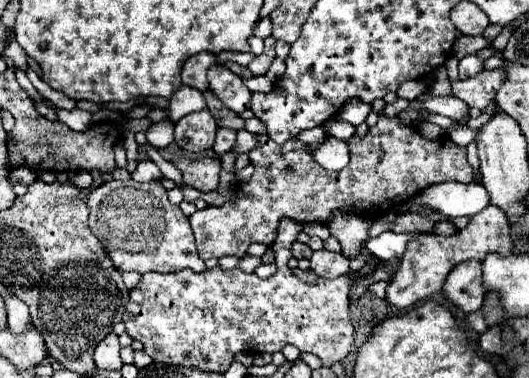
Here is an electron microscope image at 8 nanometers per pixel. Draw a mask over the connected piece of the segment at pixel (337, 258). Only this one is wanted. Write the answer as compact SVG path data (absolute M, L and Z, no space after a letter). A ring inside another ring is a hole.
M316 250L310 262L312 262L312 270L322 278L338 278L362 266L362 260L346 260L342 254L328 252L328 250Z

